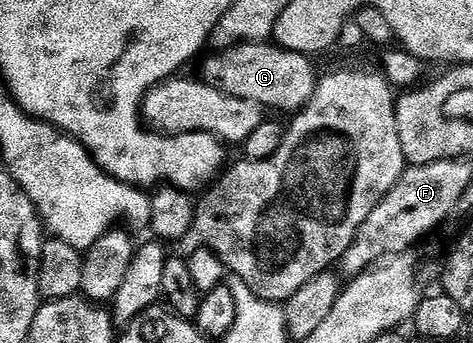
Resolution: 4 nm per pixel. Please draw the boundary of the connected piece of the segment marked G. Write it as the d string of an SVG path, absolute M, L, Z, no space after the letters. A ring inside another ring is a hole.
M242 42L239 45L212 53L212 58L204 57L202 81L220 90L223 94L233 96L237 100L247 100L263 107L264 111L280 110L286 116L294 115L303 109L311 97L315 95L315 83L317 73L310 57L306 54L298 54L292 50L285 50L281 46L268 44L267 42Z

